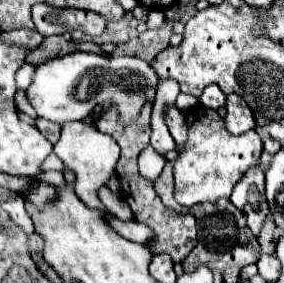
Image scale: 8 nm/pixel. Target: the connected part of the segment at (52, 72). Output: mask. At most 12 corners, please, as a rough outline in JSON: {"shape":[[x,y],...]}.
{"shape":[[78,51],[36,67],[28,101],[60,125],[116,107],[124,125],[158,75],[132,55]]}

